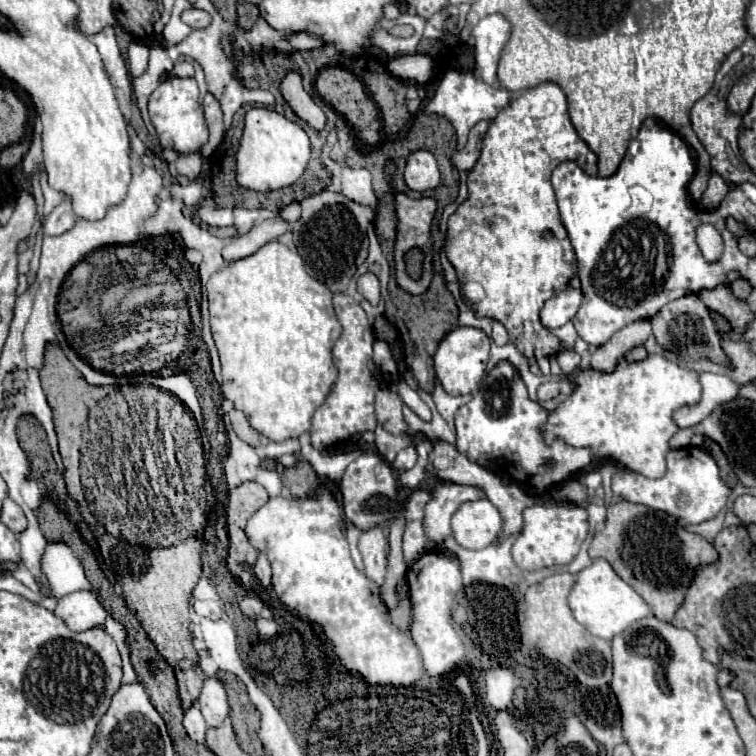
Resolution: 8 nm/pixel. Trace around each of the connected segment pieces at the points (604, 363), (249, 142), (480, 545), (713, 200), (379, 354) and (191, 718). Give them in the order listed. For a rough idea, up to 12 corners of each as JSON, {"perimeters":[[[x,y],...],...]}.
{"perimeters":[[[647,319],[623,327],[593,353],[591,367],[613,373],[651,335]],[[283,113],[245,117],[237,183],[249,191],[293,185],[311,141]],[[489,499],[463,503],[451,517],[455,541],[485,549],[501,535]],[[717,173],[701,197],[701,207],[715,209],[729,191]],[[375,341],[373,361],[379,369],[397,375],[399,367],[393,347],[387,341]],[[197,705],[185,711],[183,725],[189,737],[205,743],[207,725]]]}

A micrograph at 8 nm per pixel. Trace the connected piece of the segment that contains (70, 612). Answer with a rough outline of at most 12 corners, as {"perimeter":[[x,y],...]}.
{"perimeter":[[93,591],[59,599],[53,613],[71,631],[99,627],[109,617]]}

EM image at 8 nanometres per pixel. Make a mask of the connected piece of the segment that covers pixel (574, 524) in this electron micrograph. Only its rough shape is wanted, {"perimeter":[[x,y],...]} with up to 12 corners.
{"perimeter":[[583,507],[523,511],[511,555],[523,571],[567,565],[589,535]]}

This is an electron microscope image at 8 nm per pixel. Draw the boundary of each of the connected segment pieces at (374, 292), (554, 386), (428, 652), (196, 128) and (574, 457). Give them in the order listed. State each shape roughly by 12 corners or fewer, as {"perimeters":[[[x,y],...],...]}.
{"perimeters":[[[373,273],[357,279],[357,291],[371,303],[379,303],[379,279]],[[543,383],[537,391],[541,401],[561,393],[559,383]],[[423,553],[407,571],[411,637],[429,675],[465,655],[451,605],[453,557]],[[171,77],[149,97],[161,147],[199,153],[207,123],[195,79]],[[499,363],[455,415],[457,451],[529,495],[593,461],[545,445],[545,407]]]}

